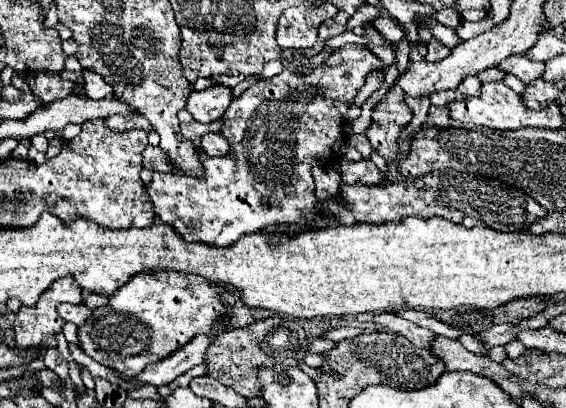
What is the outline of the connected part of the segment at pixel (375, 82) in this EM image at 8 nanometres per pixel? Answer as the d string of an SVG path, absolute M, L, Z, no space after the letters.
M381 70L369 72L369 76L367 76L367 80L365 80L365 86L363 86L363 90L357 92L357 98L353 100L353 104L361 106L361 104L363 104L363 102L365 102L365 100L375 92L375 90L381 88L383 80L385 80L385 72L381 72Z

